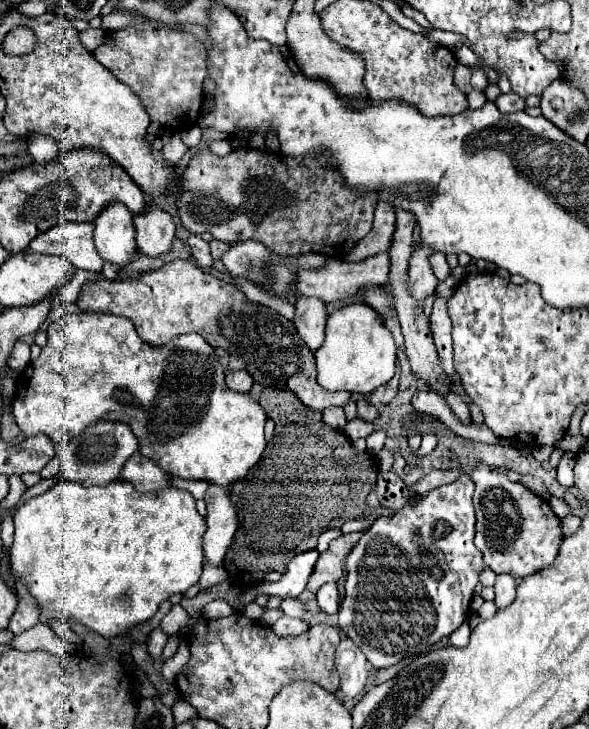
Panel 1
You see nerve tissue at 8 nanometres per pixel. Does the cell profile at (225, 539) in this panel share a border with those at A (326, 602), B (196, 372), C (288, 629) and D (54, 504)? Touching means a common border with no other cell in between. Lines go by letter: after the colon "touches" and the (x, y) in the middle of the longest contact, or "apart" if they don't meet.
A: apart
B: touches (218, 486)
C: apart
D: touches (201, 539)

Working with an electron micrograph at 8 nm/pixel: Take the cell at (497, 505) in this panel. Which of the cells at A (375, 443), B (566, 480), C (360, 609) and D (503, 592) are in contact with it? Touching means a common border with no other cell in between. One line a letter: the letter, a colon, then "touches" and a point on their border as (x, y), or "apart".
A: apart
B: apart
C: touches (475, 522)
D: touches (508, 574)

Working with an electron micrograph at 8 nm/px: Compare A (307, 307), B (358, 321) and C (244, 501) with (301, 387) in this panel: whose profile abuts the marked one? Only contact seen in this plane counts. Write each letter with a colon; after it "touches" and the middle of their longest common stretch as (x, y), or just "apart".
A: touches (302, 337)
B: touches (323, 386)
C: touches (296, 396)

